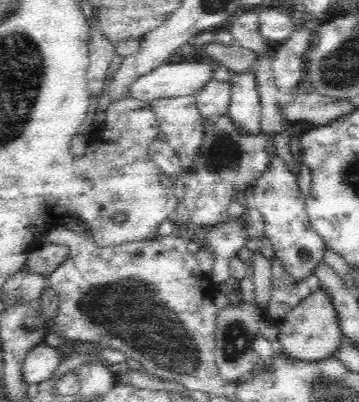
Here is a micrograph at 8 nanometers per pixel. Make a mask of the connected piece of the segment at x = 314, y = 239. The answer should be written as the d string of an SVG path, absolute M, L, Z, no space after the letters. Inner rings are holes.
M272 158L270 166L253 186L252 196L246 206L254 206L264 217L265 236L274 247L275 257L282 263L288 274L294 278L305 279L312 283L315 266L324 263L323 256L327 246L321 236L311 227L305 209L305 195L300 192L297 175L282 158ZM307 250L309 257L300 257L300 252Z

